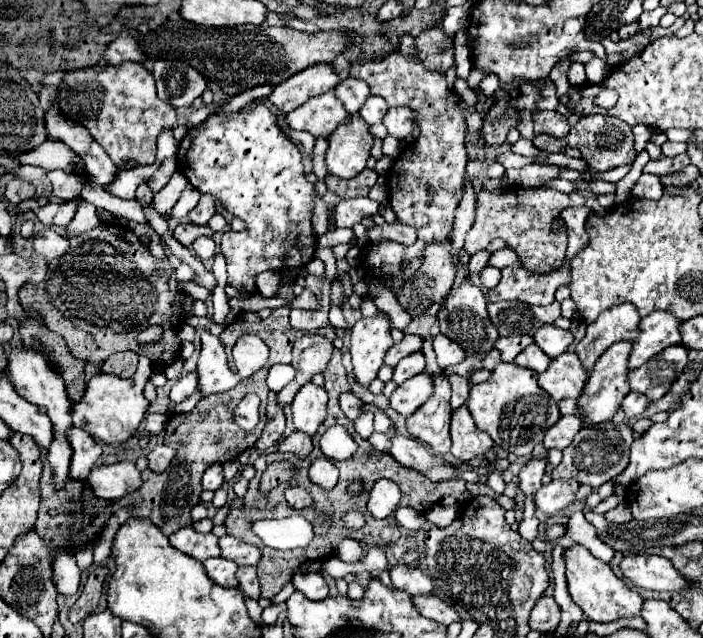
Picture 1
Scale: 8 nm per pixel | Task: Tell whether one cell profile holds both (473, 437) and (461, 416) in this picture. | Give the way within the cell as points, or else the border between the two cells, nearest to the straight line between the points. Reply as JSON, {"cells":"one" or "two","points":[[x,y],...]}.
{"cells":"one","points":[[469,437]]}

